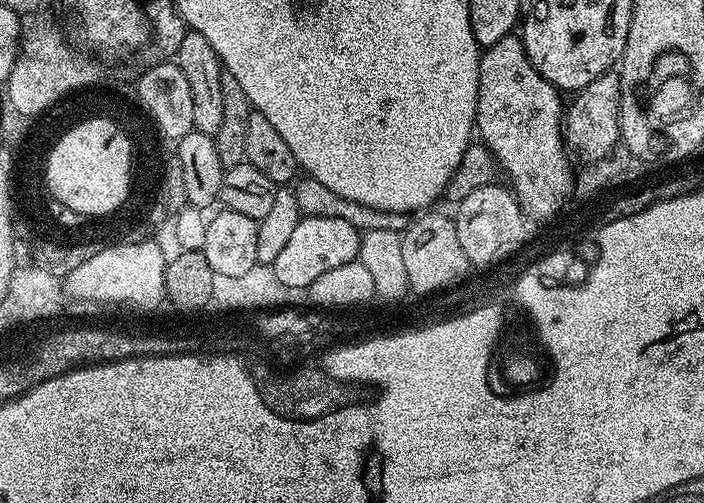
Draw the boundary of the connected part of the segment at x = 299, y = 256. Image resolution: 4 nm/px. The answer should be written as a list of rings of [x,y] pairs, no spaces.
[[[305,215],[294,226],[294,235],[286,247],[278,253],[278,258],[271,264],[282,285],[306,290],[315,280],[322,278],[330,270],[338,266],[346,266],[346,262],[357,259],[360,254],[360,238],[362,232],[350,226],[344,218],[328,218]]]

